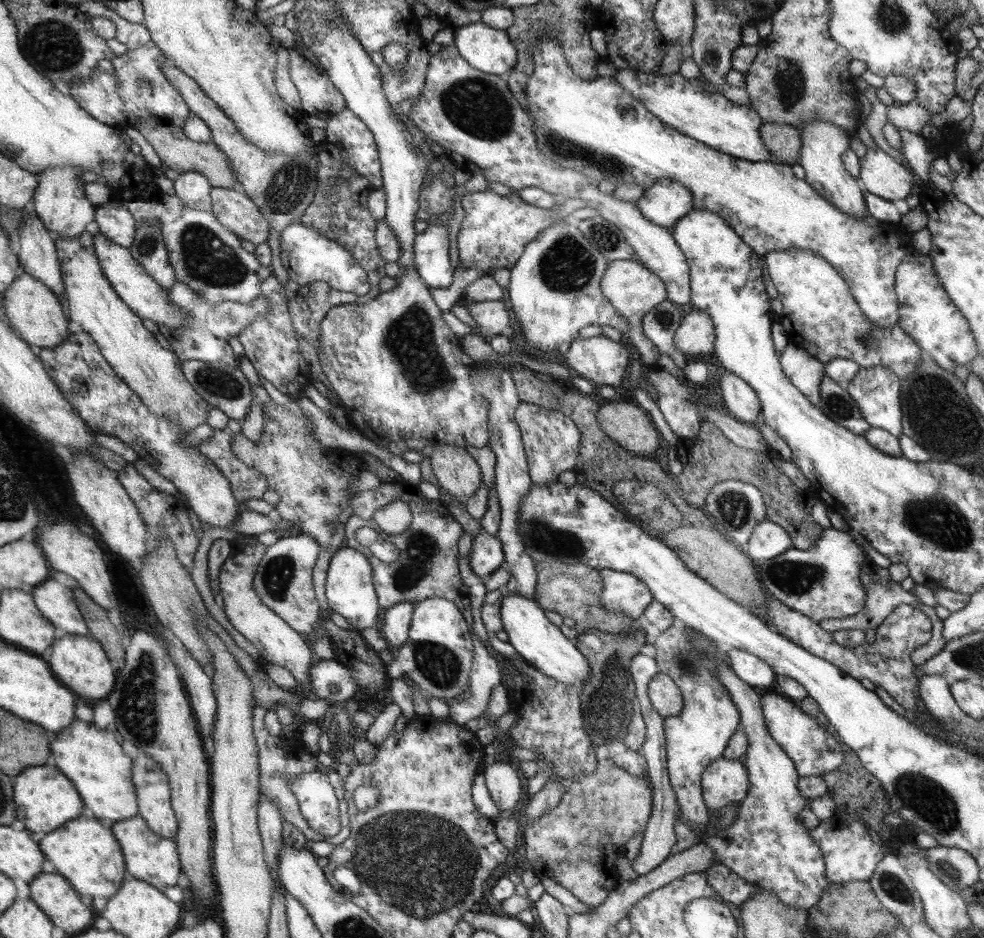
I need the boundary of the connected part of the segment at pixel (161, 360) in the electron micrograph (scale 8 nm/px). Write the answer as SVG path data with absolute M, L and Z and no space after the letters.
M84 231L80 236L58 238L55 241L66 279L65 309L70 320L80 324L83 331L96 341L99 351L117 375L146 401L151 412L174 420L183 430L194 430L196 426L207 422L209 404L184 376L179 357L156 342L152 332L144 328L139 313L115 292L96 255L94 236Z

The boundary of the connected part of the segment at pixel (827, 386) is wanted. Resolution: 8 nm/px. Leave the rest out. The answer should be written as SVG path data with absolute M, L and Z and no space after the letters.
M824 375L820 392L822 393L822 402L817 407L823 409L832 420L860 435L863 435L871 427L847 389L842 388L829 376Z

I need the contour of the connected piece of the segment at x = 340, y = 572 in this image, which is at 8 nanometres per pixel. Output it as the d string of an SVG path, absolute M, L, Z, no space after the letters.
M352 547L339 548L336 556L330 560L330 568L325 583L325 594L331 611L338 612L346 618L355 631L372 628L378 622L380 607L375 582L372 582L372 566L366 552L358 552Z

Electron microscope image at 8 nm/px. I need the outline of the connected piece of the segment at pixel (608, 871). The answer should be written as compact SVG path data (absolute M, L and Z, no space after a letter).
M610 758L600 760L594 773L580 775L566 785L556 808L524 826L526 866L540 878L555 878L586 906L597 907L608 899L609 888L621 880L615 862L625 856L625 844L636 833L646 831L654 808L654 792L647 777L628 773Z

